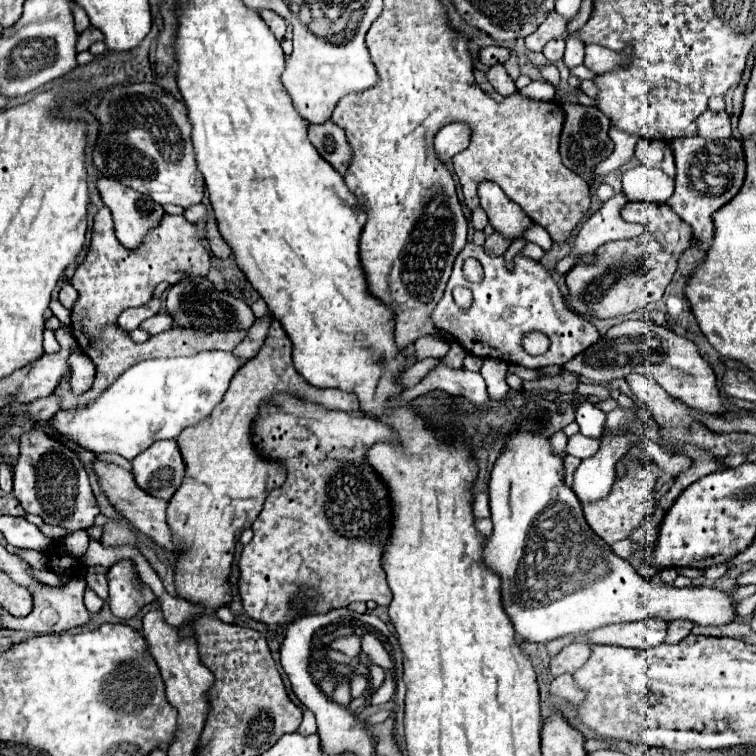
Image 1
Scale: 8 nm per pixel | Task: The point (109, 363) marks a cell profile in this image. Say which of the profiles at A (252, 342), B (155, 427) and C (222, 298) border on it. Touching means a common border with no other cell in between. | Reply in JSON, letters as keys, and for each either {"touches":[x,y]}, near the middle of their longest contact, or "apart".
{"A":{"touches":[240,341]},"B":{"touches":[138,363]},"C":{"touches":[213,331]}}

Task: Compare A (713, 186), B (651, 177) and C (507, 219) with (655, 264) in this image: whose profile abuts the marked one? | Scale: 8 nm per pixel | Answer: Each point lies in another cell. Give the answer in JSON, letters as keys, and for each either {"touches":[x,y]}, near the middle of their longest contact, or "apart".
{"A":{"touches":[682,219]},"B":{"touches":[646,201]},"C":"apart"}

